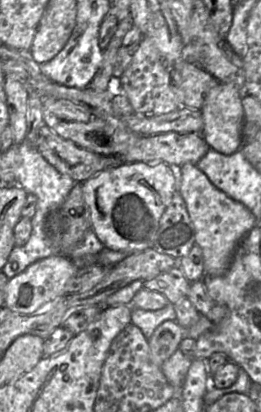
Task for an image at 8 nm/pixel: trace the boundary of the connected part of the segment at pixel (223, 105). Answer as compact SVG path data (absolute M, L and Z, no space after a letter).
M218 81L206 94L200 108L203 118L202 136L213 149L224 155L240 150L244 111L242 91Z

